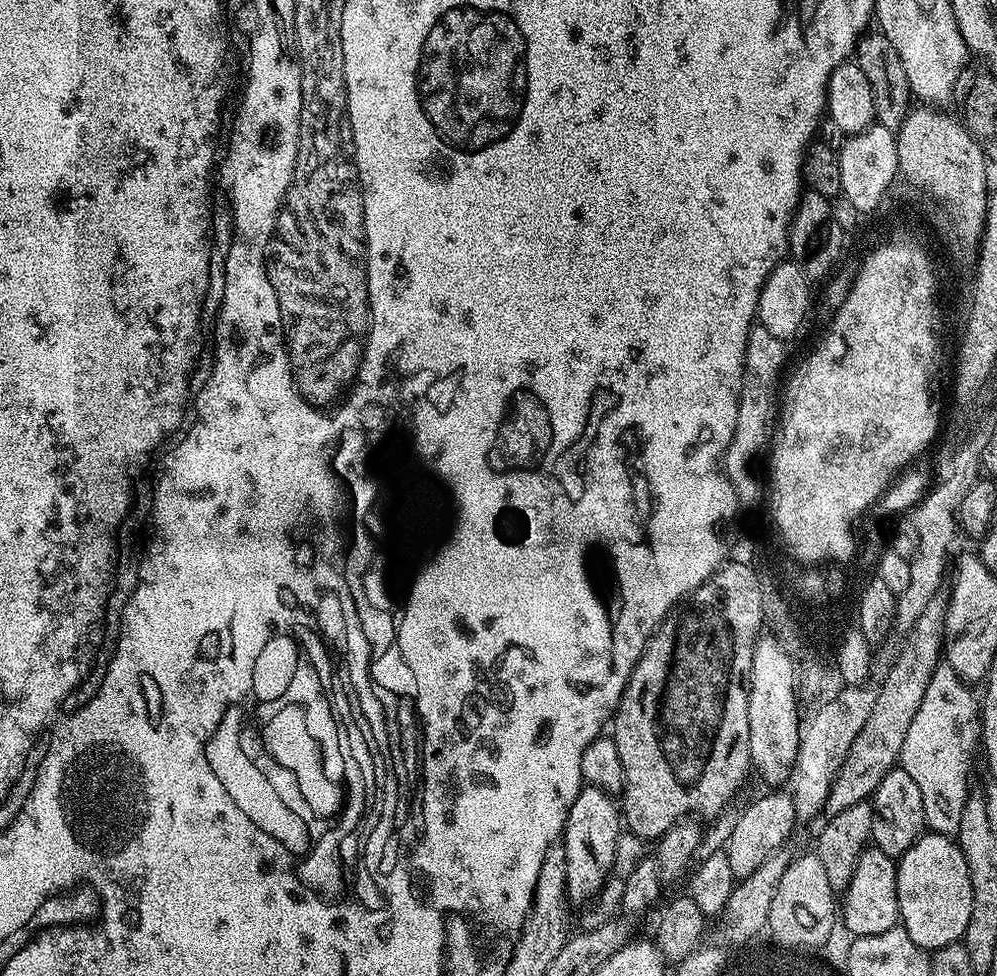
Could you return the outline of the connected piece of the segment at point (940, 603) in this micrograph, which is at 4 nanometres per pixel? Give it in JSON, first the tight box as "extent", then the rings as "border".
{"extent":[823,594,946,817],"border":[[[937,594],[930,606],[922,610],[918,622],[914,622],[914,626],[907,631],[907,638],[898,656],[883,678],[880,688],[877,687],[875,691],[875,702],[868,719],[856,735],[831,785],[823,806],[823,813],[827,817],[841,813],[847,806],[867,801],[880,785],[881,778],[897,765],[906,733],[918,712],[930,678],[942,658],[946,614],[945,597]]]}

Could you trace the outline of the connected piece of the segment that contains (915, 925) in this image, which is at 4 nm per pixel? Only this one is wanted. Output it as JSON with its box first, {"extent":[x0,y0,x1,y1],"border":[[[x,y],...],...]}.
{"extent":[896,831,972,950],"border":[[[925,831],[906,850],[904,856],[899,857],[896,865],[896,881],[898,882],[898,906],[900,907],[899,923],[914,938],[919,948],[935,950],[947,944],[957,943],[966,930],[966,922],[970,922],[972,909],[972,883],[966,866],[966,858],[962,854],[960,845],[950,836],[943,836],[941,832]]]}

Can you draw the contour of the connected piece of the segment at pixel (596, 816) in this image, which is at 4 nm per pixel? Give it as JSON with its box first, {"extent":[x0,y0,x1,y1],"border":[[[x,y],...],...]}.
{"extent":[562,787,622,906],"border":[[[581,787],[564,823],[562,843],[566,854],[566,890],[573,905],[580,906],[595,896],[605,880],[613,875],[614,842],[622,831],[622,812],[617,801],[601,788]]]}

